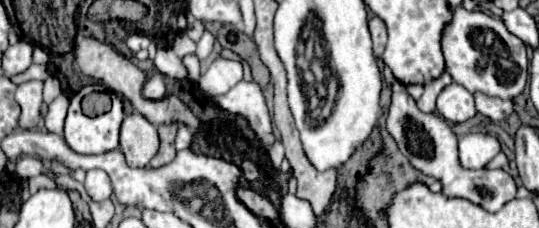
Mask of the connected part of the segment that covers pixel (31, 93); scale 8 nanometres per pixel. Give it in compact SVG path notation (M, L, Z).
M42 81L22 83L16 91L16 101L22 107L20 129L36 129L42 109Z

